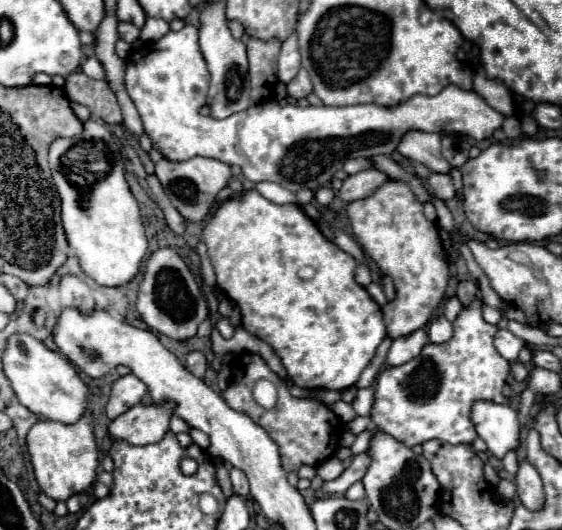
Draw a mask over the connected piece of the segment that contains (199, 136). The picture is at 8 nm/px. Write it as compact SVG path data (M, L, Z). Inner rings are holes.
M186 25L180 31L170 31L162 39L144 43L138 51L128 57L126 63L126 89L144 123L144 131L150 135L152 145L170 161L186 161L194 155L212 157L226 165L238 165L246 179L252 183L258 181L274 181L284 189L296 193L300 189L312 189L326 185L328 179L342 169L344 161L350 157L372 157L372 155L388 155L398 145L398 135L402 131L412 131L418 127L420 131L438 131L438 133L460 133L468 135L476 141L490 137L496 129L502 127L504 115L492 109L484 99L474 91L464 91L456 85L444 87L438 95L414 95L402 107L394 107L394 111L382 111L382 107L374 105L346 105L346 107L298 107L298 105L278 105L264 103L254 105L246 111L234 113L228 119L216 121L200 115L200 109L206 105L210 75L206 61L202 59L198 47L198 27Z

